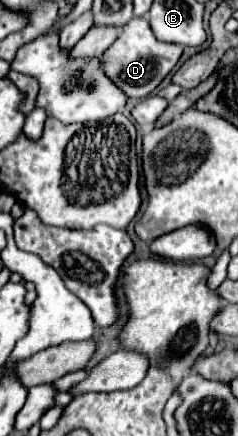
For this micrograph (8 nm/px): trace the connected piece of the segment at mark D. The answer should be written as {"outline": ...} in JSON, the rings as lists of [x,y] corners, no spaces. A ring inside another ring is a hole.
{"outline":[[[133,17],[127,25],[121,27],[119,37],[115,39],[115,43],[101,55],[101,67],[103,67],[105,75],[127,97],[141,99],[141,97],[149,95],[163,81],[163,77],[179,61],[181,53],[183,53],[183,47],[181,45],[163,43],[163,41],[155,39],[155,35],[153,35],[153,31],[149,27],[149,21],[145,17]]]}

